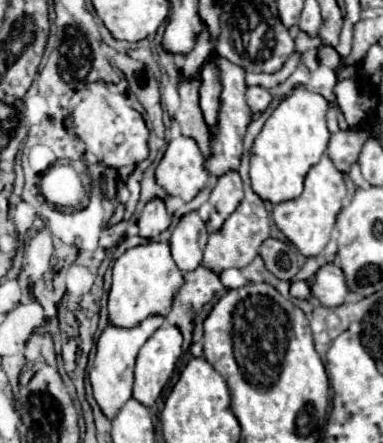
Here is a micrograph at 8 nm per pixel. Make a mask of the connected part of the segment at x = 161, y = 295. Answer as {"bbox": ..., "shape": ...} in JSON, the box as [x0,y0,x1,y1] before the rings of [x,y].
{"bbox":[107,242,183,328],"shape":[[[147,242],[127,250],[113,264],[113,282],[107,302],[109,324],[117,328],[133,328],[153,314],[167,316],[181,286],[183,272],[179,272],[179,268],[175,266],[167,242]]]}

